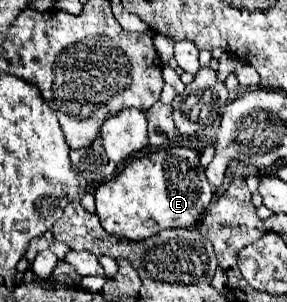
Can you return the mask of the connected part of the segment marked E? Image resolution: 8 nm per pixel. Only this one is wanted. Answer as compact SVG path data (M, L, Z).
M185 146L163 148L127 164L115 178L95 192L95 208L101 226L129 240L145 240L167 228L193 228L207 210L213 188L199 164L199 154Z

